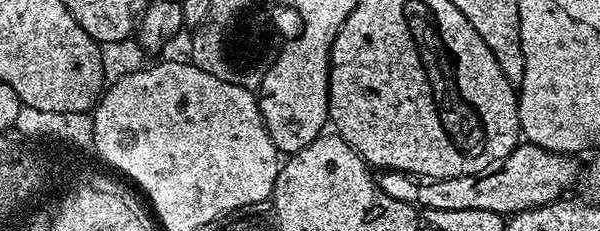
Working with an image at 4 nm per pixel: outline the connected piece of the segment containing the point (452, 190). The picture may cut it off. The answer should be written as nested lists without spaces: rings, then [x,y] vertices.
[[[521,142],[517,144],[513,152],[500,161],[495,170],[489,170],[478,176],[459,176],[458,178],[442,178],[430,180],[402,172],[392,172],[392,185],[390,191],[394,198],[405,200],[408,204],[417,204],[424,210],[494,210],[501,214],[515,214],[526,212],[530,208],[540,208],[543,204],[551,204],[559,201],[560,196],[576,180],[576,175],[581,175],[582,166],[575,155],[566,152],[551,152],[545,148],[539,148],[536,144]]]

